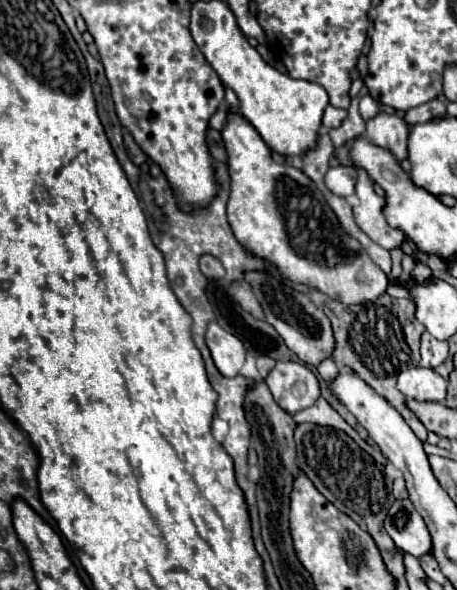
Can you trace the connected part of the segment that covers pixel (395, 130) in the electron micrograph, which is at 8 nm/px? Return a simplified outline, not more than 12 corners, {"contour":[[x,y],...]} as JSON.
{"contour":[[380,112],[366,122],[366,138],[406,160],[408,126]]}

